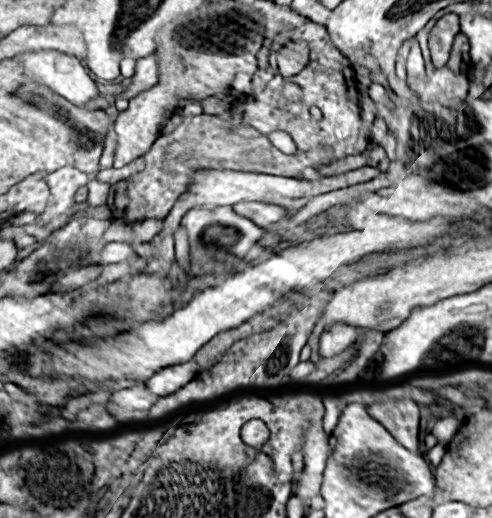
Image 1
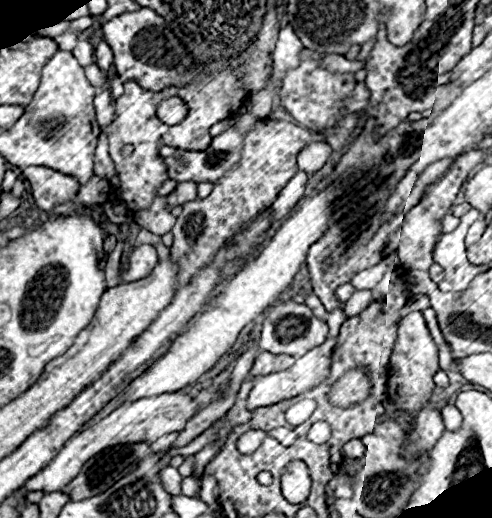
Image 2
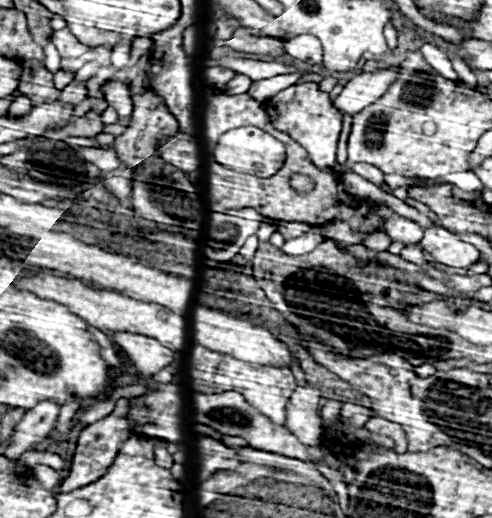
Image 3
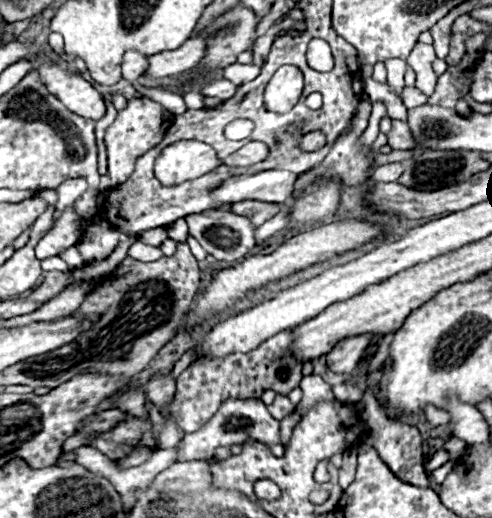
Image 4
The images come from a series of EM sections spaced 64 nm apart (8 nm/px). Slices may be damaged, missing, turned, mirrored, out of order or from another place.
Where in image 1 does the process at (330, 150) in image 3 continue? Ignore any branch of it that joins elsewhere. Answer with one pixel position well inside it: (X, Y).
(197, 56)

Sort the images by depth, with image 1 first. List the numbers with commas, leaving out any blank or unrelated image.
1, 2, 4, 3

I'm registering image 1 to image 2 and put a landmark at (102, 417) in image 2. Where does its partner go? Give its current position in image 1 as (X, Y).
(449, 224)

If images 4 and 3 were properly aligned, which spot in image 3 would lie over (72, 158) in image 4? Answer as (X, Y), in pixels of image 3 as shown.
(372, 146)

